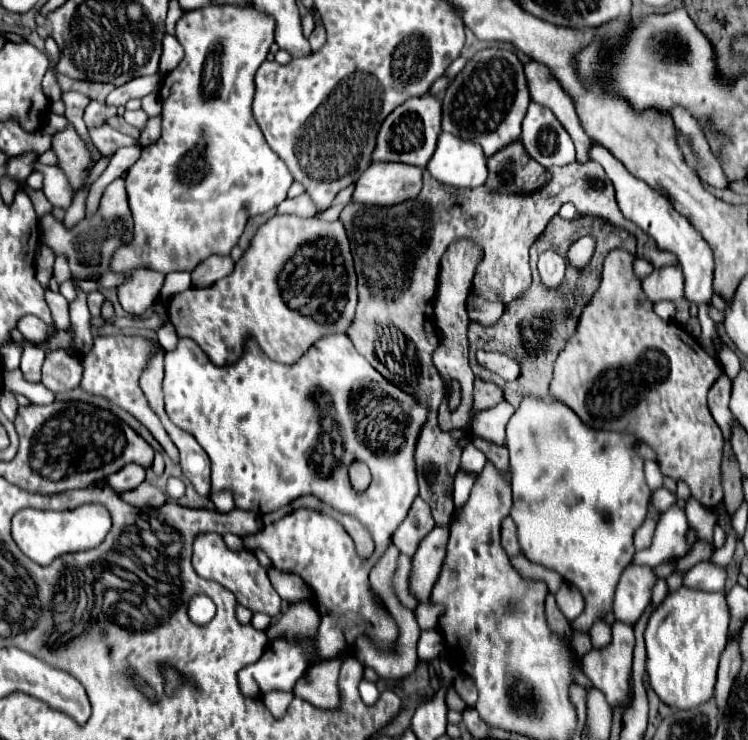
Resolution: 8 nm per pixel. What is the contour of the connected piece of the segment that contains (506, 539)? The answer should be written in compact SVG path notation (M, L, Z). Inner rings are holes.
M507 517L501 525L501 543L503 543L505 551L509 553L509 557L523 557L523 551L517 543L517 527L511 517Z

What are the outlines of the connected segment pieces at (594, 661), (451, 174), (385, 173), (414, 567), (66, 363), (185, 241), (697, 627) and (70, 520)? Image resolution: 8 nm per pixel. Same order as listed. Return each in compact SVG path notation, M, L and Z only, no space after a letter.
M613 621L611 625L613 637L611 643L599 649L589 651L581 663L583 663L583 673L593 681L595 689L599 689L605 699L609 699L609 707L611 711L615 711L617 707L625 707L623 711L627 711L633 705L633 693L631 693L631 673L633 673L633 649L635 649L635 635L633 635L633 627L625 625L623 621Z
M441 133L427 171L449 187L481 187L487 179L485 155L477 143Z
M371 163L357 179L353 203L391 207L417 199L423 187L423 169L405 163Z
M449 525L433 527L421 539L419 549L415 551L411 559L409 589L413 591L413 597L419 603L425 603L429 599L431 587L441 571L441 563L445 557L445 545L447 545L447 533L449 533Z
M57 349L46 353L41 381L53 393L75 389L81 381L79 353L75 349Z
M231 5L193 9L177 21L175 37L185 49L185 59L167 75L171 87L163 99L165 121L161 137L141 149L141 157L126 173L125 186L134 220L133 241L115 252L111 271L137 267L161 273L193 271L209 255L229 255L249 217L277 207L287 197L293 183L289 167L271 151L253 115L237 115L231 105L239 71L249 63L259 67L265 61L273 43L273 29L275 21L269 15Z
M683 585L667 593L645 629L647 675L663 703L673 709L693 709L713 697L719 655L727 643L729 621L731 613L723 591L707 593Z
M82 505L65 512L39 511L39 509L21 509L13 517L11 533L17 547L35 563L49 565L55 557L63 553L87 551L103 543L111 529L111 516L103 505Z

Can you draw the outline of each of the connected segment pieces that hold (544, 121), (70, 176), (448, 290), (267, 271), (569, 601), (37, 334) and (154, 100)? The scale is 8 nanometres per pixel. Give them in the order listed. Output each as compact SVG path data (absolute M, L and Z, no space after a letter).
M533 101L523 119L521 143L529 157L545 169L553 165L563 167L575 161L575 147L565 127L559 123L553 111Z
M69 123L63 131L51 137L51 149L57 155L57 167L65 173L73 193L79 193L85 187L85 179L95 165L87 143Z
M451 243L441 259L441 271L439 271L439 289L435 297L435 319L439 329L443 331L444 339L439 343L439 347L433 353L433 363L437 371L443 375L445 381L457 379L461 383L461 405L451 411L449 407L439 407L439 427L443 431L453 431L453 429L465 429L469 427L471 421L471 411L473 411L473 381L475 375L469 367L469 341L468 325L469 315L465 309L465 299L471 287L471 279L475 275L475 267L483 259L483 251L473 245L473 243Z
M275 215L271 217L267 223L263 223L255 237L251 239L249 247L245 249L243 257L235 263L235 269L233 273L229 273L227 277L215 281L211 287L191 287L179 295L175 295L169 305L167 305L167 315L169 315L169 321L175 325L177 329L177 335L179 337L191 337L193 341L199 343L199 347L209 355L209 359L215 363L215 365L231 365L235 363L243 349L245 349L245 343L249 339L255 339L259 343L259 347L263 349L263 353L277 361L277 363L295 363L317 339L321 339L323 335L329 335L329 333L345 333L355 317L355 307L357 307L357 273L355 273L355 267L353 267L353 257L351 257L351 249L349 249L349 239L345 235L345 229L341 225L341 221L333 221L333 223L327 223L327 221L319 221L319 219L301 219L301 217L295 217L295 215Z
M563 583L561 589L555 593L555 599L557 599L557 607L561 609L561 613L569 621L577 619L585 609L585 601L583 601L581 591L571 583Z
M33 315L21 317L21 319L17 321L17 329L21 331L21 335L23 335L25 339L35 341L35 343L45 341L45 339L55 331L55 327L45 325L41 319L37 319L37 317L33 317Z
M155 93L143 97L141 103L143 103L143 111L145 111L149 117L155 117L155 115L161 113L161 101L159 101L159 97L157 97Z

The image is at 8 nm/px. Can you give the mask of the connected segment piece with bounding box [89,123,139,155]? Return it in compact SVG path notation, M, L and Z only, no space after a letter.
M103 123L99 127L91 127L89 137L95 143L95 147L101 151L101 155L111 155L123 145L139 145L139 139L119 133L109 123Z

